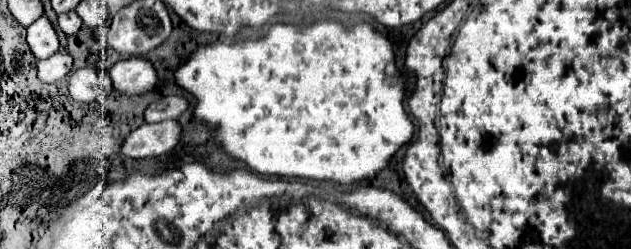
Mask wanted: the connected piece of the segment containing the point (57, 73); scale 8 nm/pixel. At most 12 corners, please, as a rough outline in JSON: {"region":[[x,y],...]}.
{"region":[[55,52],[37,62],[39,80],[63,80],[73,58]]}

